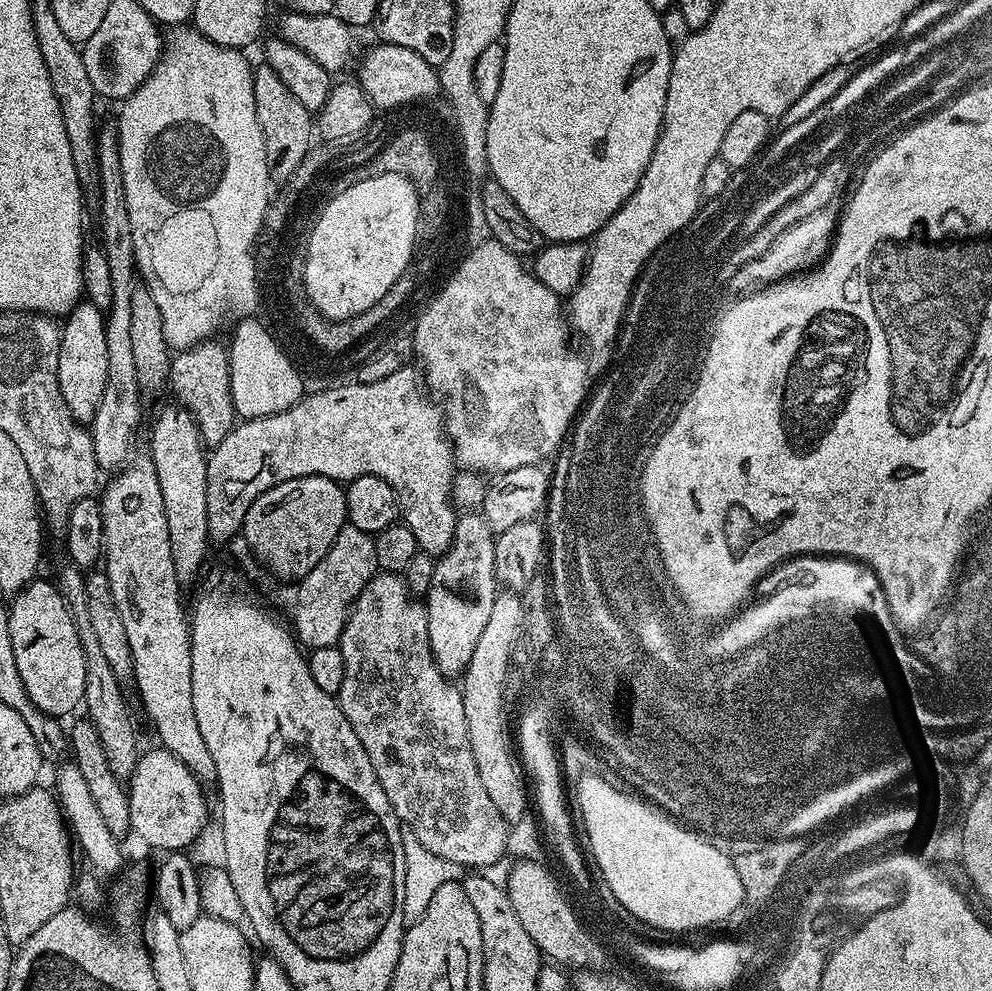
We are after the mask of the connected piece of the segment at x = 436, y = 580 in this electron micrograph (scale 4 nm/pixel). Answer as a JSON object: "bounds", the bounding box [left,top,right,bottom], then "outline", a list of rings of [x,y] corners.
{"bounds":[426,515,498,677],"outline":[[[461,515],[456,522],[452,545],[435,561],[433,581],[426,595],[428,637],[434,662],[446,677],[459,677],[468,667],[470,654],[490,618],[490,610],[494,610],[498,595],[496,539],[483,515]]]}

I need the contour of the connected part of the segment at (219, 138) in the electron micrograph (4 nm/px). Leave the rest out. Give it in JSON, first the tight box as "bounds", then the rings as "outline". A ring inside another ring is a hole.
{"bounds":[118,26,269,350],"outline":[[[180,26],[175,30],[167,33],[166,43],[162,48],[162,55],[156,69],[148,75],[146,82],[142,82],[142,86],[127,100],[119,105],[120,120],[118,119],[118,131],[120,133],[120,161],[122,162],[122,186],[126,194],[126,211],[130,213],[130,234],[134,234],[134,258],[136,259],[136,271],[142,277],[143,287],[150,290],[150,294],[154,294],[154,302],[158,302],[158,314],[162,314],[162,334],[166,334],[166,342],[169,349],[172,350],[187,350],[193,348],[194,345],[200,344],[203,340],[215,337],[216,331],[224,324],[224,319],[227,318],[228,312],[233,312],[236,318],[243,318],[250,313],[255,307],[255,286],[252,282],[253,261],[251,258],[250,245],[252,245],[252,236],[256,232],[257,224],[260,222],[261,212],[264,208],[265,185],[269,182],[268,167],[266,166],[266,142],[262,142],[262,126],[258,126],[258,110],[254,110],[254,82],[252,81],[252,74],[254,71],[253,65],[248,65],[248,60],[243,51],[235,48],[227,48],[226,46],[218,46],[214,42],[210,42],[210,38],[206,38],[201,32],[196,31],[192,26]]]}

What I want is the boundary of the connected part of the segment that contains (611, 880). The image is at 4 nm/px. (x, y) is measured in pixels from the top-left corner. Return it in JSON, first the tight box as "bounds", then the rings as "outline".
{"bounds":[574,774,740,934],"outline":[[[598,774],[584,781],[575,792],[574,800],[580,807],[578,815],[582,821],[582,831],[588,838],[588,847],[592,849],[598,866],[602,866],[602,874],[610,890],[614,890],[614,898],[622,902],[624,909],[639,916],[643,924],[662,926],[665,932],[685,934],[704,920],[713,920],[719,925],[723,912],[729,912],[735,917],[734,898],[740,897],[740,880],[734,879],[731,866],[722,856],[702,847],[705,837],[677,822],[659,807],[635,795],[627,796],[615,786],[617,785],[611,779]]]}

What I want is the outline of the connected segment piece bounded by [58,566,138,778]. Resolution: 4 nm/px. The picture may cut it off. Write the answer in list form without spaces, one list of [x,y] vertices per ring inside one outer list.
[[[67,566],[60,572],[58,587],[64,595],[66,606],[72,615],[72,621],[76,624],[78,638],[82,644],[84,658],[86,660],[86,690],[82,708],[87,719],[98,730],[98,738],[102,740],[102,750],[106,752],[106,762],[110,762],[110,770],[121,778],[131,776],[135,770],[138,757],[136,750],[136,734],[132,726],[132,720],[128,717],[128,704],[124,701],[125,689],[118,682],[114,670],[110,670],[110,662],[102,654],[102,646],[98,646],[98,638],[90,626],[90,613],[86,610],[86,582],[85,573],[75,566]]]

